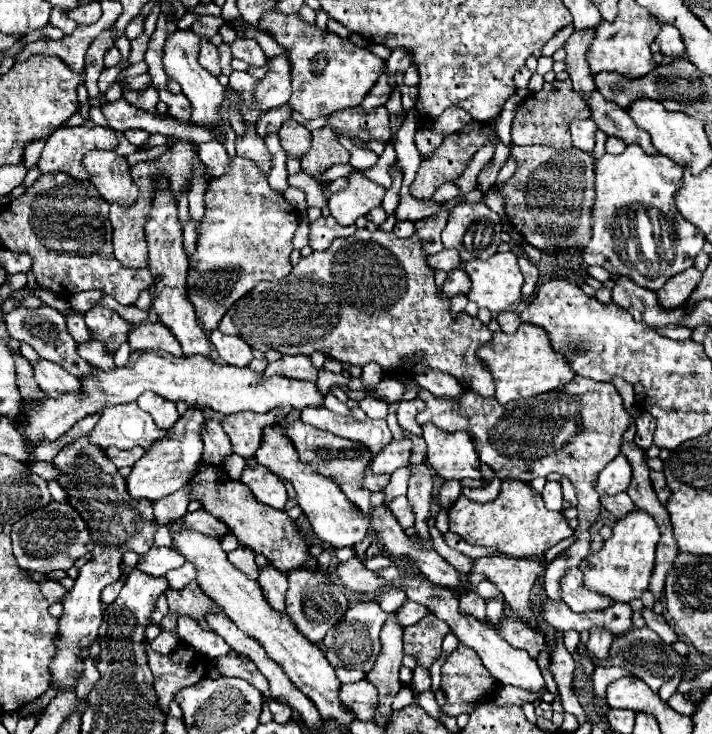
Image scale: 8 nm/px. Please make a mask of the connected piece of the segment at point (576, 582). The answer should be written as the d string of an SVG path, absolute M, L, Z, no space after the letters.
M568 568L560 580L560 586L562 586L562 602L566 602L574 612L604 610L614 604L614 600L608 600L608 596L588 592L588 588L584 588L584 582L580 582L578 568Z

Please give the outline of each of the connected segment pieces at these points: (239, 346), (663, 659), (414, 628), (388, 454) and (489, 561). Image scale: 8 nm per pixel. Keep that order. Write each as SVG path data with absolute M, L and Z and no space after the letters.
M220 330L210 332L210 342L214 344L218 356L232 366L248 366L248 362L254 358L252 348L244 344L244 340L236 336L224 336Z
M646 626L644 628L632 628L630 632L626 632L622 636L616 636L614 642L612 642L612 646L610 646L610 658L608 660L602 660L602 662L598 662L598 660L592 660L592 662L596 666L598 664L600 666L616 666L618 664L618 666L626 668L630 674L634 674L636 678L644 680L650 686L650 690L656 692L656 694L658 694L660 686L672 678L670 674L676 674L680 670L686 676L688 674L688 668L690 668L688 656L682 656L682 654L674 652L670 644L664 644L656 636L656 632L652 632Z
M426 616L420 622L404 628L404 652L414 656L418 666L430 670L442 654L442 640L448 634L448 624L436 616Z
M392 440L388 446L384 446L372 460L370 470L376 474L392 474L394 470L406 466L410 462L410 450L412 442L410 440Z
M496 556L474 560L470 574L484 574L504 594L512 610L516 610L516 614L532 626L530 590L542 570L542 564L534 560L512 560L508 556Z

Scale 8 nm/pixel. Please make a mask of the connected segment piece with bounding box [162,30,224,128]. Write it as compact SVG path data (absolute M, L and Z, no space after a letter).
M176 30L168 40L164 42L164 70L168 78L176 80L182 86L182 92L188 96L192 104L192 122L202 124L202 126L220 126L220 106L222 106L222 94L224 86L216 80L216 76L208 74L200 64L198 64L198 46L200 38L192 30Z

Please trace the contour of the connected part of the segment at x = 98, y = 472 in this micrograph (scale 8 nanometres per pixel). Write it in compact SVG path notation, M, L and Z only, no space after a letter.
M86 436L74 440L72 444L68 444L68 448L60 448L52 464L60 472L58 484L68 494L68 504L80 512L94 540L92 560L88 560L80 568L74 588L68 590L62 600L64 614L60 616L60 640L56 644L58 652L50 664L52 686L58 686L60 692L66 688L74 688L76 676L82 672L82 662L78 660L80 648L90 646L98 636L98 628L102 620L102 610L100 610L102 588L120 580L122 556L126 552L136 552L142 556L152 548L154 534L160 526L158 522L152 522L154 518L152 502L132 498L126 488L124 476L118 472L112 460L108 460L108 454L100 446L90 444Z

